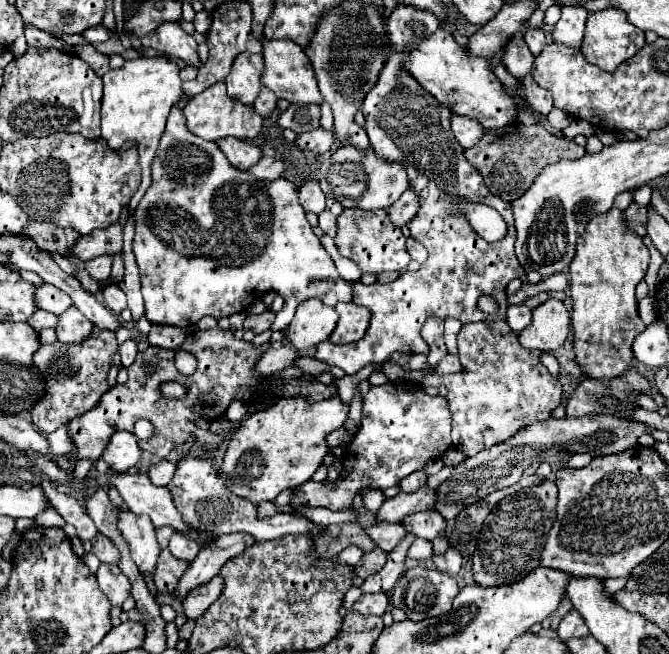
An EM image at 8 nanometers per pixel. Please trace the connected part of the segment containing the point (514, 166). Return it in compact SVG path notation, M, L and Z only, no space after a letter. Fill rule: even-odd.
M519 123L507 125L503 129L485 131L485 135L475 147L465 149L467 161L483 175L483 181L489 187L489 191L507 203L521 197L523 191L527 191L533 179L547 165L553 165L563 159L581 159L583 155L585 155L585 147L577 145L575 141L565 137L555 137L543 125L525 127Z

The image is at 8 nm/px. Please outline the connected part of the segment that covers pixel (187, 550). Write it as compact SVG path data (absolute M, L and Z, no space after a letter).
M175 533L169 539L169 551L177 557L177 559L185 559L185 561L193 561L195 555L199 553L199 545L195 545L195 541L187 539L181 533Z

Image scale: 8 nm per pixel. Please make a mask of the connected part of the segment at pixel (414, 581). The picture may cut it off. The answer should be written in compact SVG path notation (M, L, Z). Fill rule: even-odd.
M413 567L413 569L407 569L399 577L399 581L397 581L395 589L393 589L393 595L391 595L391 603L395 607L403 609L411 621L421 621L421 619L439 617L439 615L449 613L451 611L451 603L453 603L457 593L459 593L457 581L451 575L441 573L437 569Z

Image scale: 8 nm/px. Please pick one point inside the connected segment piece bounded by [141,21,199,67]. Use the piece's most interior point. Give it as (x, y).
(170, 39)

